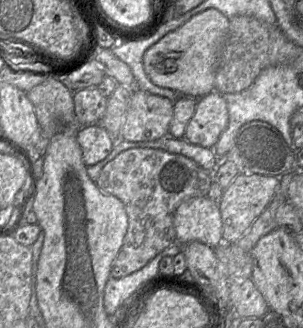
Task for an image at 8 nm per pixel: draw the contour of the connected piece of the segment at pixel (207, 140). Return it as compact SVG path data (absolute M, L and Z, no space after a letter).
M212 91L196 100L195 111L186 126L184 139L193 145L213 149L228 122L229 113L224 95Z

